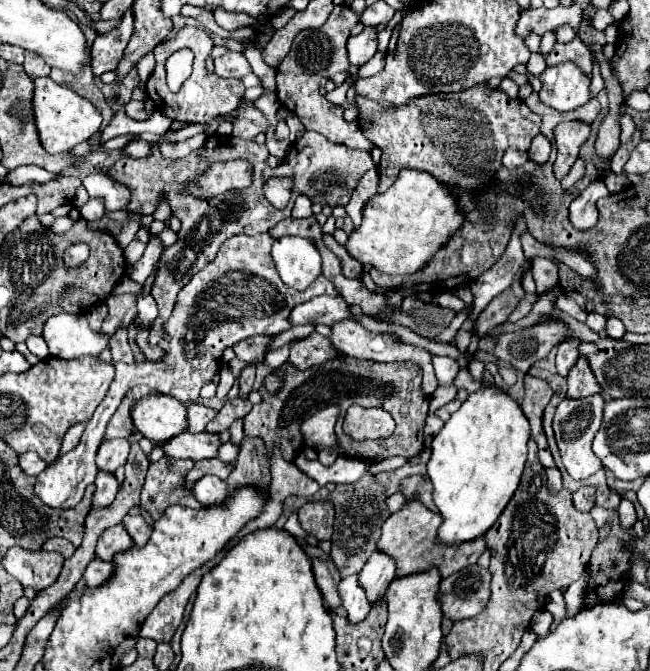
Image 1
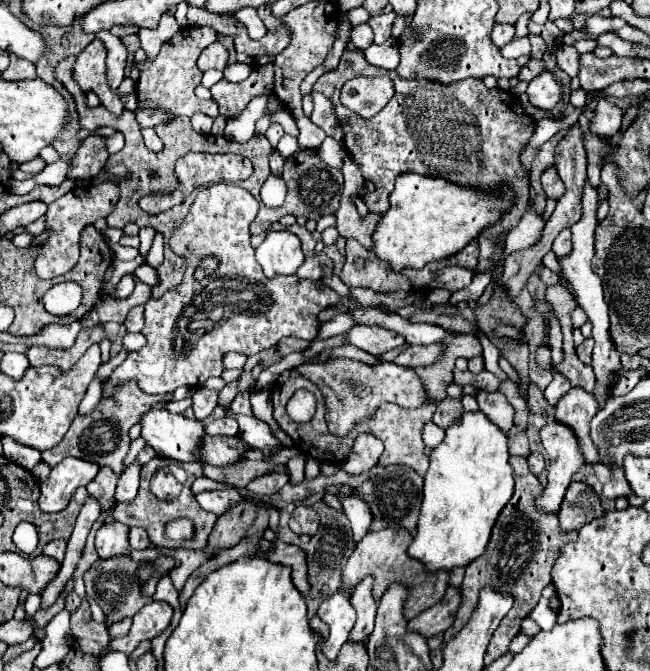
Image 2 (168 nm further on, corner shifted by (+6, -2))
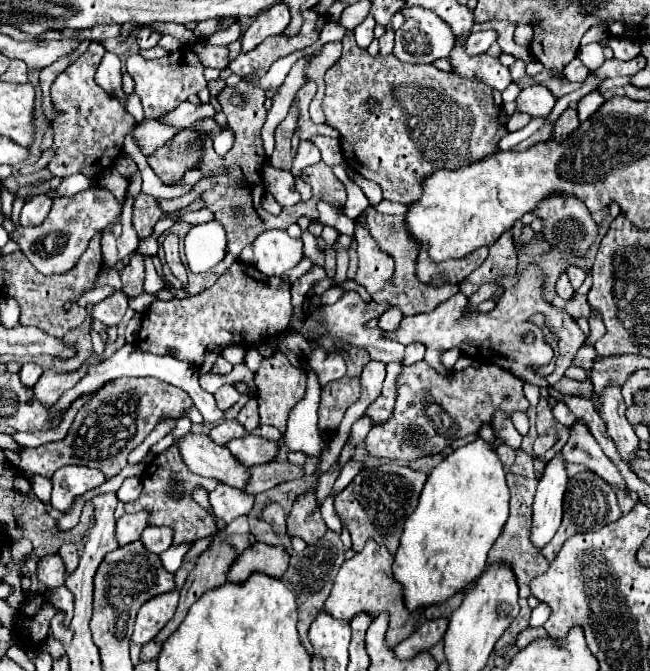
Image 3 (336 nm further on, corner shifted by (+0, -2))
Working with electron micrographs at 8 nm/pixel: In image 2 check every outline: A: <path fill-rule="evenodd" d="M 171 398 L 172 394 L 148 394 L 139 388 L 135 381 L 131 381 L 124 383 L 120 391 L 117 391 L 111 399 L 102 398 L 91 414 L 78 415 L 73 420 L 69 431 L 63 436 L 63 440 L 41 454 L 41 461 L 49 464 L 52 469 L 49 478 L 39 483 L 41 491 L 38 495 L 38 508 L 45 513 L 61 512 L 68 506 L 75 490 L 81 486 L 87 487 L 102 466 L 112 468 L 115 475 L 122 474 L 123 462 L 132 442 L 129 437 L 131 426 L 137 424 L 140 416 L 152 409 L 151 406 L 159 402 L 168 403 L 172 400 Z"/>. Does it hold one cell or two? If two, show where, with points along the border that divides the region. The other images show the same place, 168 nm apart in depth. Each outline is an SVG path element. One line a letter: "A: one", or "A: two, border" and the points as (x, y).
A: two, border (100, 466), (82, 457), (67, 455), (52, 467)

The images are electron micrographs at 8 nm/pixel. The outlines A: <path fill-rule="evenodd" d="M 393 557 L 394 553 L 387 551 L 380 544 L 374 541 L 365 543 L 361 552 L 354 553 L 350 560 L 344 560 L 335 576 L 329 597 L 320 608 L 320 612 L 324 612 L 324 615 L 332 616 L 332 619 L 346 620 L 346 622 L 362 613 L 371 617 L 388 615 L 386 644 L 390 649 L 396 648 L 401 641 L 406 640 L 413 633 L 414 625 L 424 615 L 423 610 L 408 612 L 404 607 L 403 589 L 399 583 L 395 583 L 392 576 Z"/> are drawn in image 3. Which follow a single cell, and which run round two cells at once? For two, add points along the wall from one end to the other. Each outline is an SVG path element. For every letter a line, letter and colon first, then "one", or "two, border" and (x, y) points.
A: one

